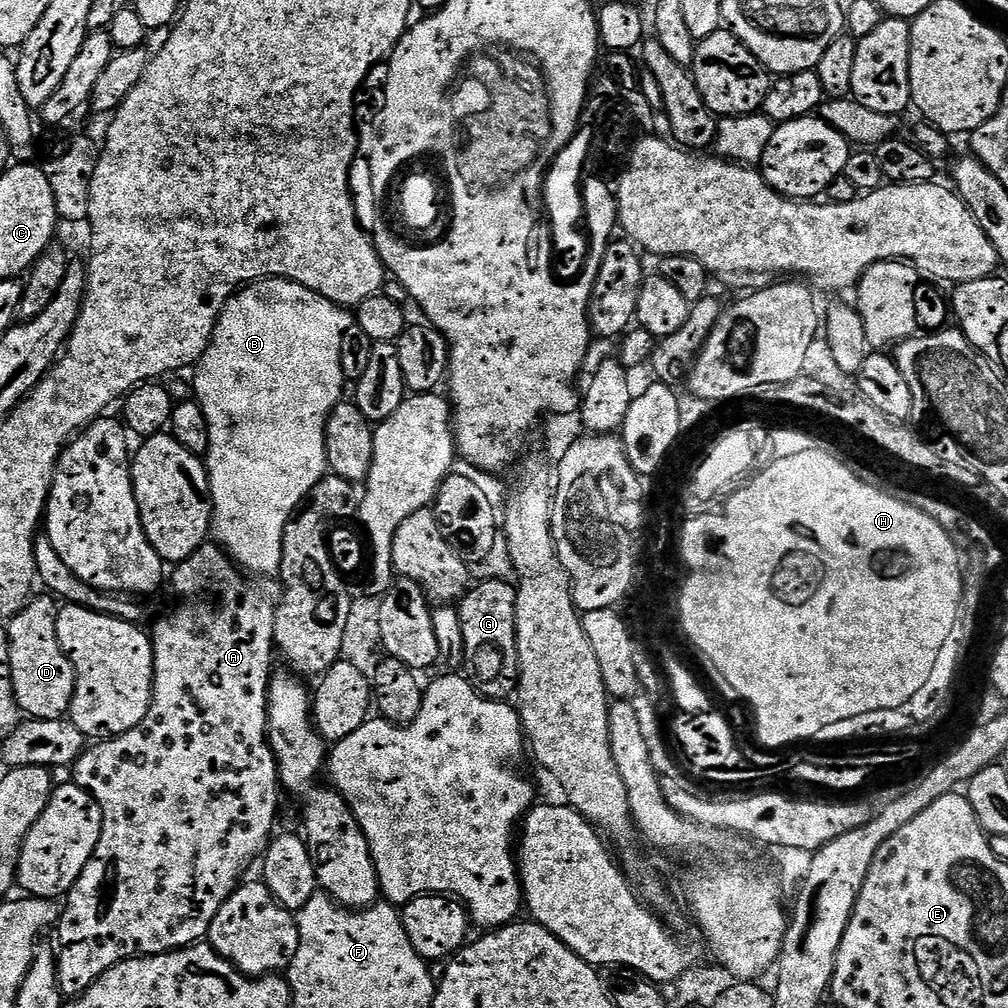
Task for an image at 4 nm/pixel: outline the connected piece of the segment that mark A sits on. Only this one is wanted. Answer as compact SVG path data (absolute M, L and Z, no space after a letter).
M206 542L197 552L190 554L190 558L186 558L181 564L175 565L173 574L170 576L170 584L172 580L172 588L176 591L176 596L180 599L180 605L173 610L169 616L164 616L157 622L153 628L150 628L150 639L152 641L152 654L154 656L154 682L152 683L152 701L146 710L146 718L142 718L142 722L138 722L138 726L134 726L134 730L130 730L121 736L101 739L93 746L85 747L84 752L79 756L74 765L74 783L82 790L87 792L96 799L98 806L102 810L102 834L98 838L98 846L94 850L94 854L90 858L90 862L86 862L86 866L82 870L82 874L74 882L74 886L66 894L66 899L62 904L60 919L55 925L54 933L60 939L60 952L55 953L56 969L58 970L58 986L60 987L60 995L64 998L75 998L81 996L90 985L102 974L106 974L114 966L118 966L124 960L135 960L137 956L157 956L163 952L175 952L178 948L187 948L188 945L203 941L210 930L210 922L214 922L214 918L218 914L220 907L226 902L226 898L230 898L230 894L241 883L240 875L244 872L244 867L251 862L252 856L259 857L261 853L267 849L270 843L270 837L273 835L272 827L276 824L276 807L280 804L280 796L282 797L282 785L280 783L280 773L276 767L276 755L272 753L272 747L268 744L268 681L274 675L274 667L272 668L272 656L274 657L274 618L276 617L276 604L255 584L255 579L249 578L237 565L234 563L231 556L215 542Z

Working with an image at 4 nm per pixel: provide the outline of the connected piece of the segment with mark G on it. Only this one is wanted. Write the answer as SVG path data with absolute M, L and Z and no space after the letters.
M504 580L473 583L458 602L462 618L462 639L466 642L463 671L488 700L507 701L515 693L520 679L516 645L516 586Z

